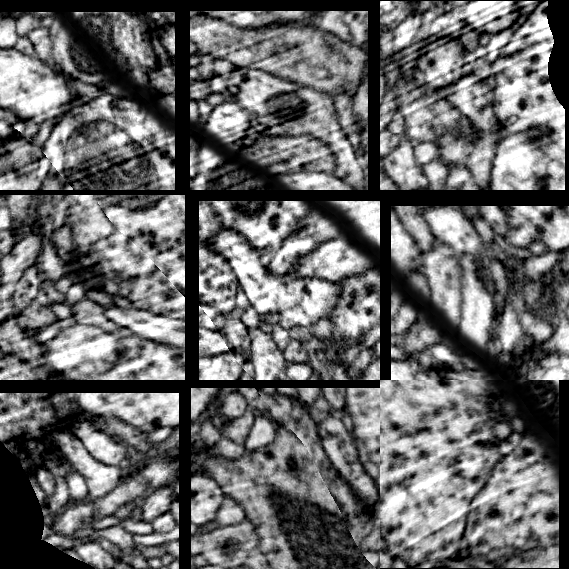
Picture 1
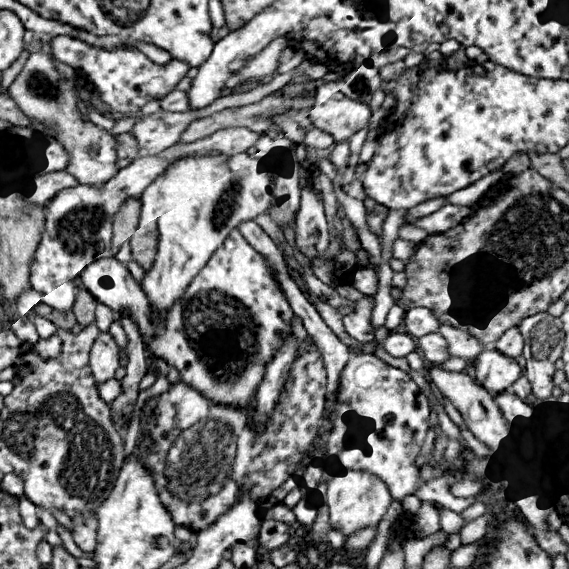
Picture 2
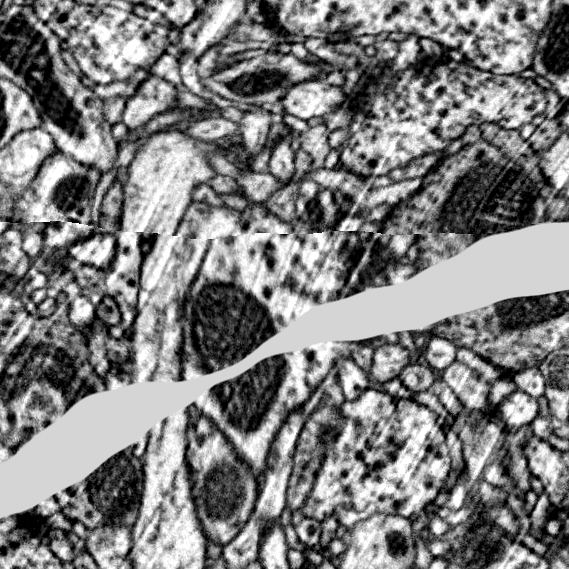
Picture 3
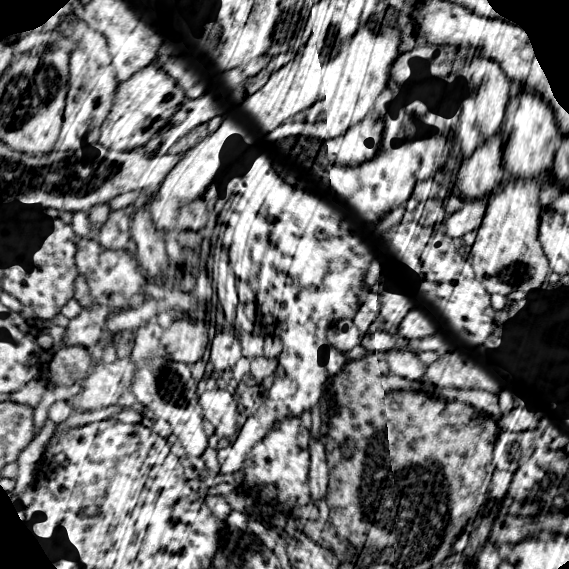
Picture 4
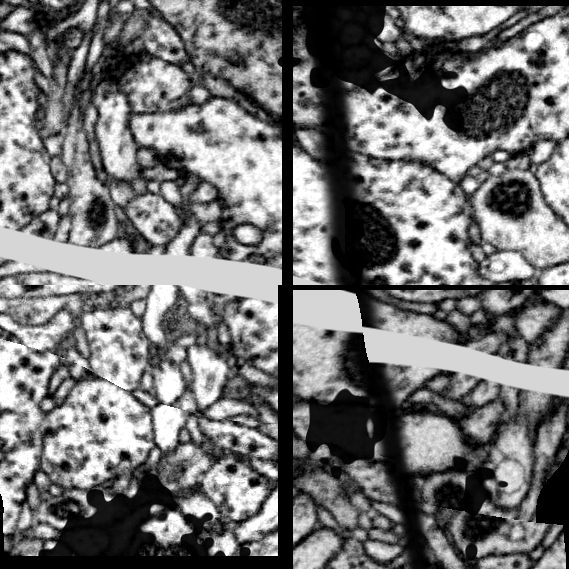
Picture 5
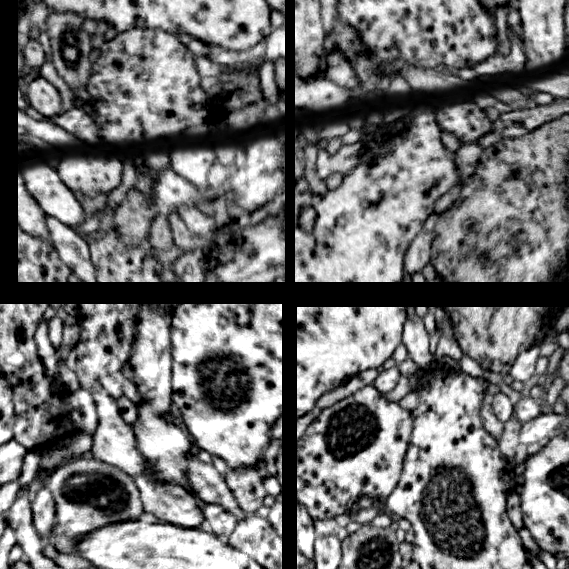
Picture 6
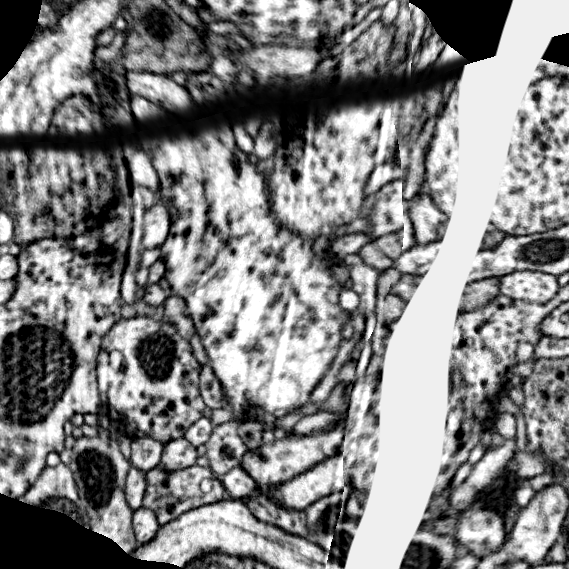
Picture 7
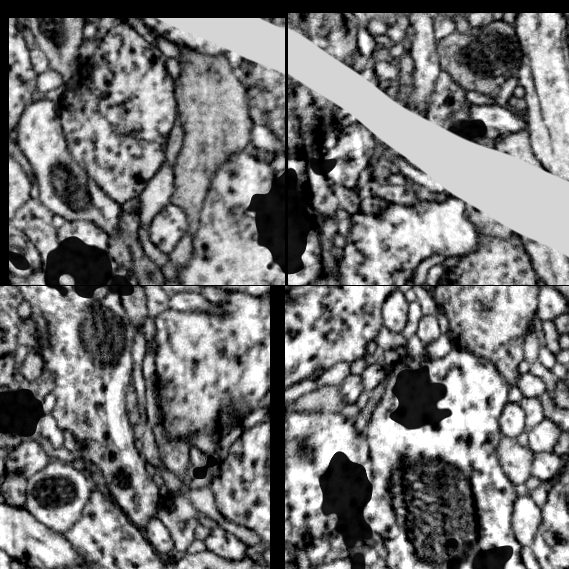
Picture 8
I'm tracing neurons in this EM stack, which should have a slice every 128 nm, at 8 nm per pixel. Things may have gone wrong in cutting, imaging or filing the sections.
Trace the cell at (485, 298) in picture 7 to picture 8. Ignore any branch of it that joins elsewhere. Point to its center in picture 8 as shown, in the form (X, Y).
(125, 250)

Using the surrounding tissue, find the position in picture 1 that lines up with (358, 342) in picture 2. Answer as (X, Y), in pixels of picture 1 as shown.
(228, 330)

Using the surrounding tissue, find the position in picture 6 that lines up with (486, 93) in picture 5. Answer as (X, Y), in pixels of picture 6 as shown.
(464, 521)

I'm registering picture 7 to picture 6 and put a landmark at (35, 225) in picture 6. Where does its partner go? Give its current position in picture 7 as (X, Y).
(558, 360)

